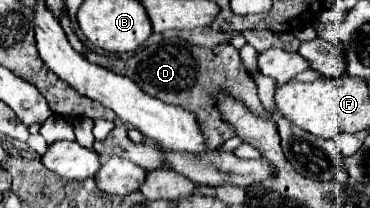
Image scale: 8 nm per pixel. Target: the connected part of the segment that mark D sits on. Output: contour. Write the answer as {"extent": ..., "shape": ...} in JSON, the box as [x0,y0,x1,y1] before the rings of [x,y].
{"extent":[87,36,265,148],"shape":[[[167,36],[167,38],[161,38],[159,42],[147,42],[145,46],[139,48],[135,56],[127,60],[121,60],[117,56],[111,56],[111,58],[99,56],[95,52],[87,52],[87,60],[107,70],[113,70],[115,74],[123,74],[135,80],[135,84],[139,84],[143,92],[163,100],[165,104],[175,104],[175,106],[187,108],[189,112],[195,112],[195,116],[199,118],[199,124],[203,124],[203,132],[207,132],[207,144],[211,144],[211,148],[219,148],[225,140],[235,136],[233,126],[225,124],[219,116],[219,110],[215,108],[213,96],[217,92],[225,90],[233,98],[239,98],[255,114],[261,114],[265,110],[257,98],[257,86],[241,62],[239,50],[233,48],[231,44],[201,48],[177,36]]]}

